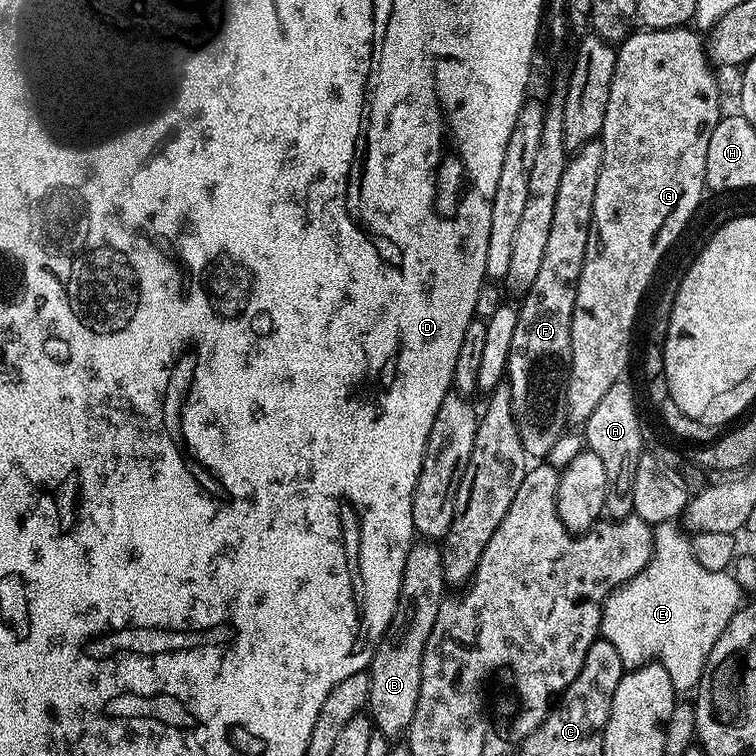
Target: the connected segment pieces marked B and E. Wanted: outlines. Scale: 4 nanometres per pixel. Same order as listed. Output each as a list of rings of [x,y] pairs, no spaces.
[[[432,542],[413,543],[406,554],[400,593],[396,599],[392,621],[383,636],[376,641],[372,649],[372,661],[366,669],[368,673],[366,708],[375,731],[385,738],[398,735],[401,737],[407,733],[408,727],[412,724],[414,710],[418,706],[418,690],[422,678],[422,654],[434,630],[440,605],[445,603],[444,591],[446,585],[441,549]]]
[[[672,522],[655,525],[652,557],[640,572],[634,574],[632,578],[619,585],[615,590],[609,592],[608,599],[605,600],[604,607],[600,613],[600,636],[608,640],[610,646],[614,646],[614,650],[618,650],[618,658],[622,658],[625,669],[631,670],[633,668],[641,668],[644,664],[658,663],[666,670],[666,674],[670,674],[670,682],[675,686],[677,693],[684,694],[684,692],[688,691],[688,693],[691,693],[699,685],[700,675],[704,673],[704,663],[708,661],[708,651],[716,645],[716,637],[720,636],[726,627],[728,613],[726,614],[724,610],[724,603],[734,596],[734,588],[732,586],[732,584],[734,585],[734,580],[728,572],[711,572],[702,566],[698,566],[698,562],[692,553],[689,539],[686,536],[685,538],[680,536],[675,528],[676,526]]]

